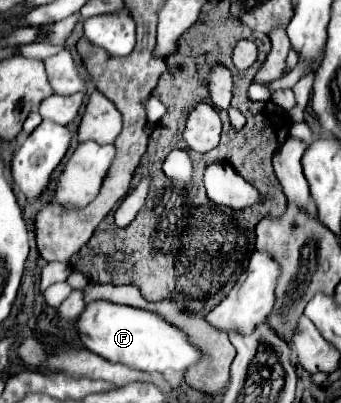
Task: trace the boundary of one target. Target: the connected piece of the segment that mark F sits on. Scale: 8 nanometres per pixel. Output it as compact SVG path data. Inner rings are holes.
M105 300L91 302L79 316L77 330L83 346L87 346L91 352L107 358L109 362L119 362L151 374L159 372L165 376L183 376L189 366L203 358L201 348L195 346L181 328L143 308L119 306Z

